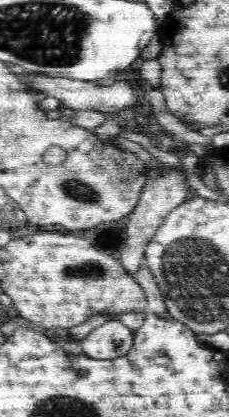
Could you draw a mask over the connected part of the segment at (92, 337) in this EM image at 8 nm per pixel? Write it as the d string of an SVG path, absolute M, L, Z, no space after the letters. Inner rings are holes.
M117 319L97 326L84 340L82 352L86 357L96 360L112 360L128 354L132 348L135 331L128 329Z

